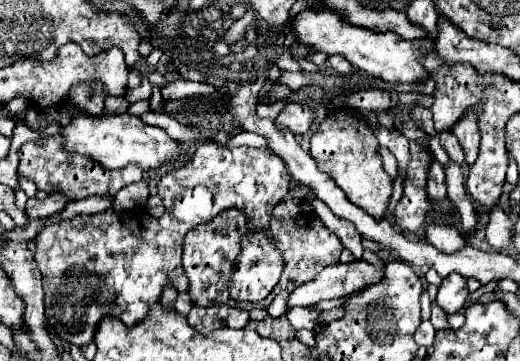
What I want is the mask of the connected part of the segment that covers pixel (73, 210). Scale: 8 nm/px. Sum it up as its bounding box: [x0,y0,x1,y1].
[50,195,113,220]

